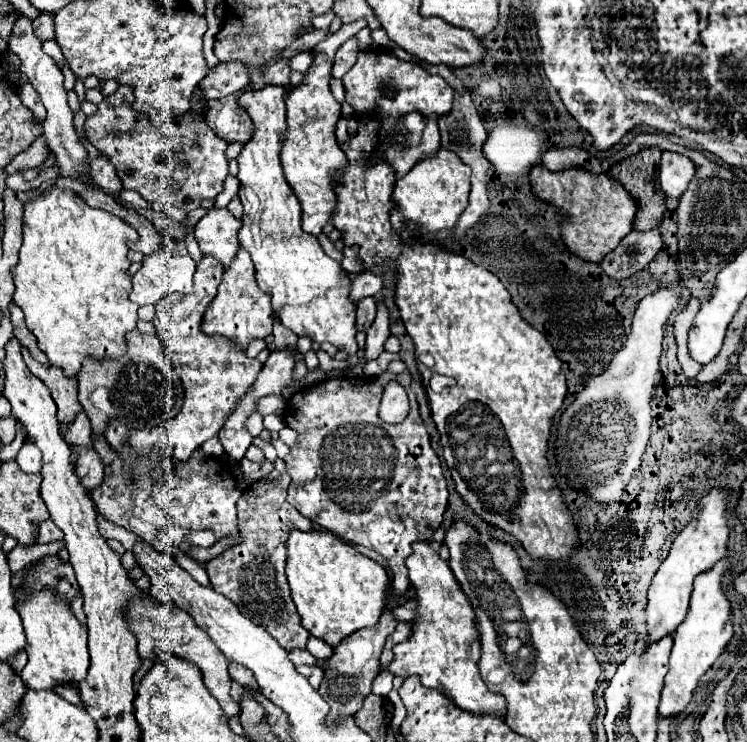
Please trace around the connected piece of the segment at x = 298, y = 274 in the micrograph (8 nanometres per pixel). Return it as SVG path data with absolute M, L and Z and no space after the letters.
M265 86L261 90L247 90L239 96L239 106L247 110L251 122L253 122L253 136L243 146L241 154L237 156L239 164L239 198L243 204L243 226L239 230L241 246L251 254L257 270L257 284L261 290L271 292L273 296L273 310L279 316L281 324L291 328L297 336L309 336L317 342L331 342L337 348L343 348L349 356L357 352L355 342L355 304L349 300L349 286L351 280L341 268L339 262L329 258L323 248L319 246L317 238L311 234L305 234L301 230L301 204L289 188L289 182L285 180L281 162L279 162L279 150L281 150L281 132L285 130L285 102L283 96L289 88L281 86Z

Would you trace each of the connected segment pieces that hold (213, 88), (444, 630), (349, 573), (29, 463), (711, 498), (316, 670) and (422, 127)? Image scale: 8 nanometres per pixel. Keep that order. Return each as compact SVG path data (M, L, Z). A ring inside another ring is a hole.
M221 62L217 68L211 68L205 80L199 84L205 98L203 102L211 98L223 98L233 92L245 90L249 86L249 74L247 66L243 62Z
M413 542L413 554L405 560L409 582L417 592L417 614L413 616L411 636L393 648L395 660L389 670L395 676L407 678L417 674L427 688L441 690L459 708L473 714L497 714L505 718L507 708L501 694L489 692L479 676L479 642L473 624L473 608L459 588L447 562L429 546L429 542Z
M293 530L287 538L287 580L301 614L301 624L311 636L333 648L349 634L377 626L385 606L389 578L383 566L359 554L331 532Z
M29 440L23 444L23 448L19 450L15 460L23 472L39 472L41 470L41 452Z
M719 488L719 490L711 490L707 496L701 498L691 524L685 526L683 532L675 538L669 556L663 560L657 574L653 576L647 592L649 602L645 608L647 612L645 622L649 634L645 644L653 644L653 640L661 640L663 636L675 634L677 626L685 620L685 614L689 610L689 598L691 598L695 576L713 568L713 564L727 554L729 528L725 520L725 504L729 502L729 496L731 496L729 490Z
M297 666L297 670L309 680L309 684L317 690L319 688L319 682L323 678L323 670L319 666Z
M361 52L355 66L343 76L345 100L353 106L355 112L369 112L373 118L381 120L379 130L379 148L381 156L395 170L397 178L405 176L421 158L431 156L439 150L439 126L437 116L451 110L453 88L435 74L429 74L425 68L393 58L385 52ZM391 84L397 90L395 98L383 94L383 86Z

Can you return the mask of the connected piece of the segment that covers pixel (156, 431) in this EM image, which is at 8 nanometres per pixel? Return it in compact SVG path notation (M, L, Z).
M203 256L197 262L193 292L173 292L157 302L157 314L153 318L155 334L161 338L165 356L173 364L173 370L183 384L183 406L173 420L167 420L157 428L137 430L121 424L119 420L109 420L105 438L113 448L121 448L123 442L129 442L135 452L147 454L151 446L159 446L167 456L187 460L193 450L199 448L199 444L213 438L223 428L227 416L235 412L241 396L245 396L253 386L257 372L261 372L265 364L259 358L249 358L243 348L237 348L237 344L233 344L233 340L221 340L221 336L205 336L205 332L201 332L203 314L217 294L223 270L225 268L219 260L213 260L213 256Z

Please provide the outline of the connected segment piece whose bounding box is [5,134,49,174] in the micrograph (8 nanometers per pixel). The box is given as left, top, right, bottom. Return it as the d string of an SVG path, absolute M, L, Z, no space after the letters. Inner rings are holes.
M41 134L33 140L33 144L27 150L23 150L6 166L5 171L13 174L13 172L19 172L22 169L41 166L47 160L47 156L49 156L49 152L45 146L45 134Z

